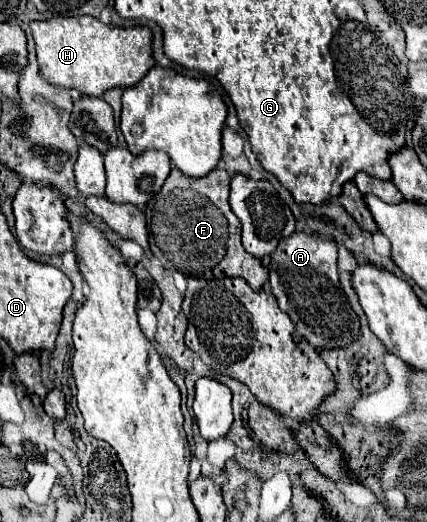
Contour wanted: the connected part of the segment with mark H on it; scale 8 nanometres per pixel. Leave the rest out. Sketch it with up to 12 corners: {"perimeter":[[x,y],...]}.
{"perimeter":[[33,21],[41,75],[101,97],[155,65],[149,27]]}

